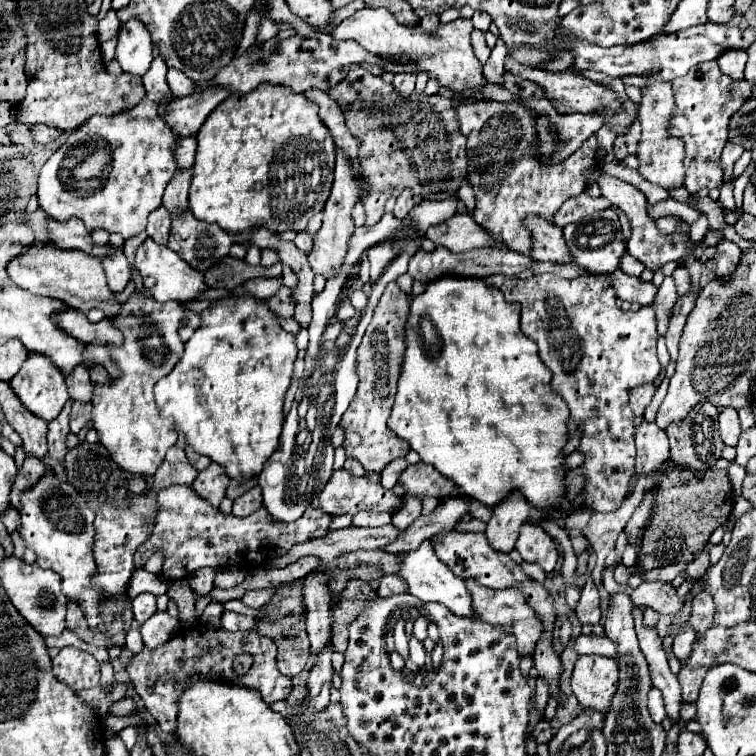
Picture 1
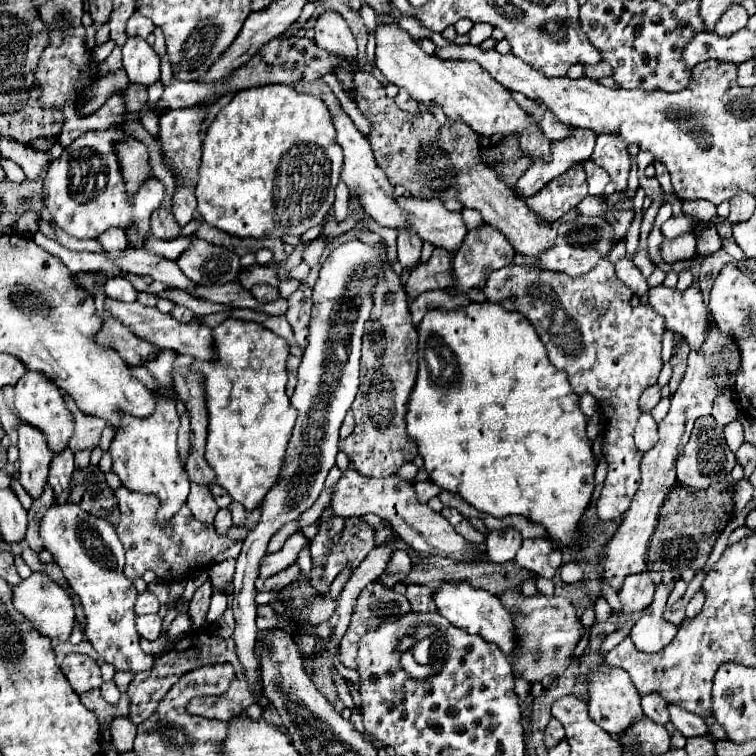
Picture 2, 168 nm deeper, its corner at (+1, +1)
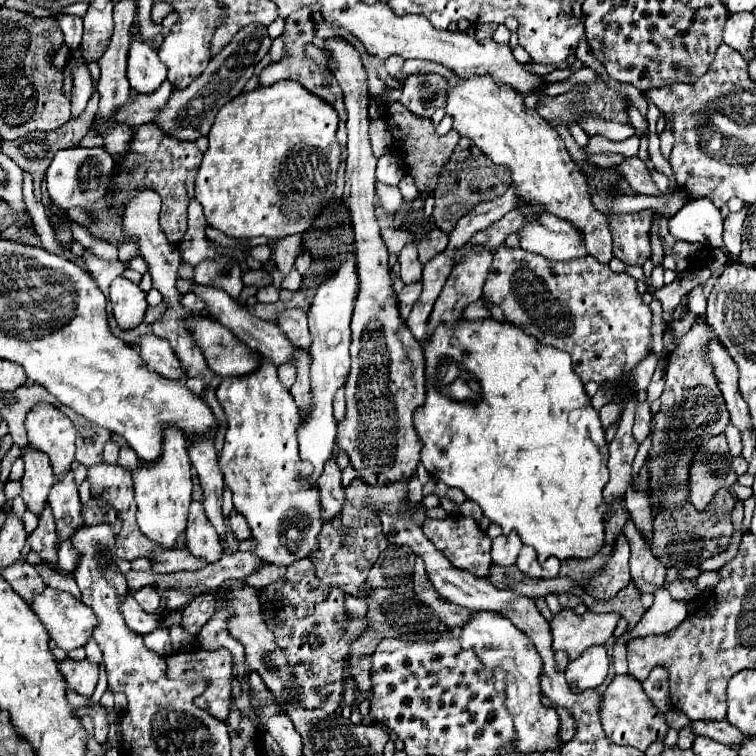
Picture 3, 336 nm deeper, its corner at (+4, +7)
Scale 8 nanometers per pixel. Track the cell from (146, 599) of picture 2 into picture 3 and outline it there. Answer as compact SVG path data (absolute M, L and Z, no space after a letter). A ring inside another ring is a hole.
M142 587L142 589L134 591L132 597L138 601L138 605L140 605L144 611L154 613L154 611L160 607L160 593L158 593L154 587Z

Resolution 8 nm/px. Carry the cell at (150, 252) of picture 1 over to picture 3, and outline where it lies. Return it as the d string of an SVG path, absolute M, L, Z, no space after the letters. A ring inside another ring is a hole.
M284 309L278 315L278 323L276 323L282 333L296 345L296 347L310 347L310 333L308 333L308 323L306 323L306 311L304 309Z

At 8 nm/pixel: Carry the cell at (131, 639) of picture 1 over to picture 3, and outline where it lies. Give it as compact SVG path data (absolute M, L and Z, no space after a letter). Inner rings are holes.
M156 627L152 633L148 633L144 637L144 645L150 647L152 651L156 651L158 655L166 657L172 653L172 643L170 643L170 635L164 627Z

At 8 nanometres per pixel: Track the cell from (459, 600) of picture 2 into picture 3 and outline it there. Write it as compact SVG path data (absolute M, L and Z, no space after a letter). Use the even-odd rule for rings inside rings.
M472 611L468 621L460 627L460 637L464 647L476 649L482 663L490 667L490 671L494 673L496 683L502 683L502 689L506 691L506 707L514 717L516 749L522 753L530 753L530 751L544 753L548 749L560 749L558 715L556 709L544 707L540 701L538 675L542 669L542 659L536 647L530 643L528 635L518 627L514 627L512 621L500 613Z

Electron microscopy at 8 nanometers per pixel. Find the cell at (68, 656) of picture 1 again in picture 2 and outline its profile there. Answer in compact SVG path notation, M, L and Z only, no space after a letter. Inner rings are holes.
M67 655L61 661L61 671L71 683L71 687L75 689L75 693L79 695L85 691L97 689L103 683L97 661L87 655Z

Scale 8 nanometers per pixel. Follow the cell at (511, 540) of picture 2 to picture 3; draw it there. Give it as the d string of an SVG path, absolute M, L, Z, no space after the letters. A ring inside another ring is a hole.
M516 533L498 535L492 539L492 561L498 565L514 565L518 551L522 547L522 539Z

